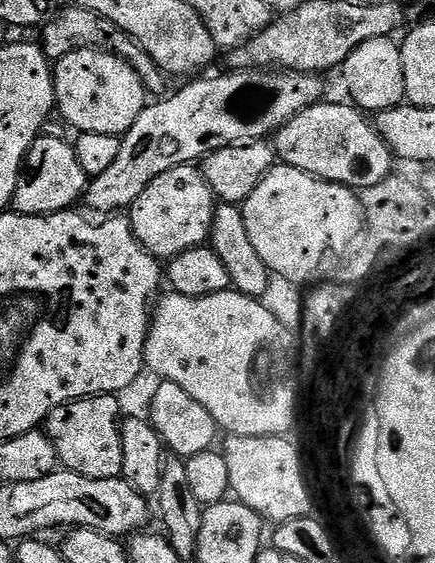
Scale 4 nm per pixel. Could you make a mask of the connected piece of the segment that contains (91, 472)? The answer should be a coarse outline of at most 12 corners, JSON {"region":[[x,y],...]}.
{"region":[[111,394],[76,398],[43,423],[58,463],[121,477],[123,413]]}

